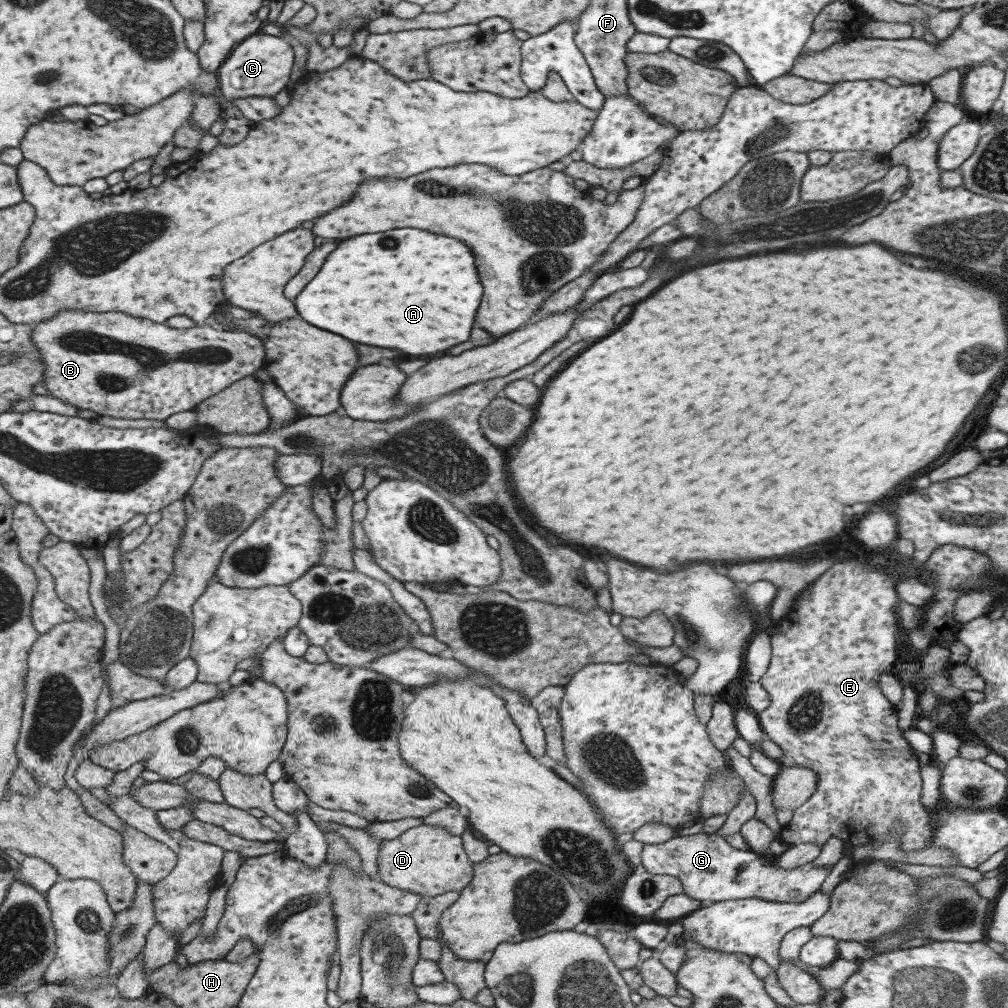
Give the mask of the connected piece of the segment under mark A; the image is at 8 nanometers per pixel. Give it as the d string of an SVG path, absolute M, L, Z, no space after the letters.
M415 228L351 236L337 244L325 258L315 278L292 299L303 320L321 330L339 334L351 342L395 348L405 354L435 354L469 338L475 310L481 302L481 282L469 248L447 236Z

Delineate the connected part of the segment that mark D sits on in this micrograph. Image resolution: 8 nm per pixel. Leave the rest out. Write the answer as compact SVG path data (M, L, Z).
M422 824L407 829L397 838L382 841L375 861L376 880L427 897L460 891L472 877L472 863L463 850L461 837L449 833L445 827Z

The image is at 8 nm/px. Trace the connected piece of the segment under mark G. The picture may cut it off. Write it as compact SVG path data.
M716 832L691 836L677 834L659 844L644 844L640 857L640 869L651 874L678 878L685 896L704 904L749 897L799 903L819 889L832 868L831 865L819 867L813 863L805 863L791 869L783 869L773 863L772 857L765 858L749 849L733 848Z

